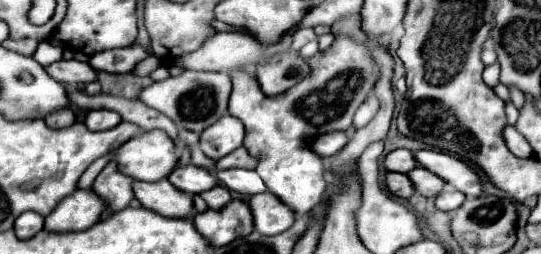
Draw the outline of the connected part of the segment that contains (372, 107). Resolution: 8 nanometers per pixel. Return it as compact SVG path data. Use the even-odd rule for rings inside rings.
M369 95L369 97L365 99L365 103L357 109L357 113L355 113L355 117L353 117L353 127L355 127L355 129L365 127L365 125L375 117L377 109L379 109L379 99L377 99L375 95Z

